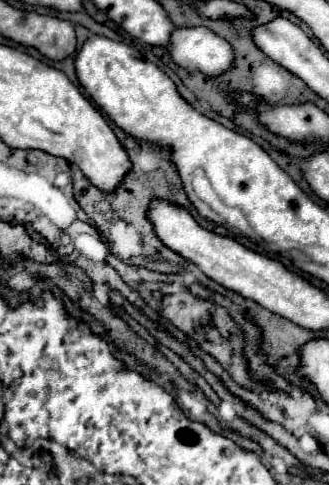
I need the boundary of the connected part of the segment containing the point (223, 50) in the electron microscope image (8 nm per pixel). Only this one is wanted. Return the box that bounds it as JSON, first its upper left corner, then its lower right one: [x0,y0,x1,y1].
[165,27,235,77]

